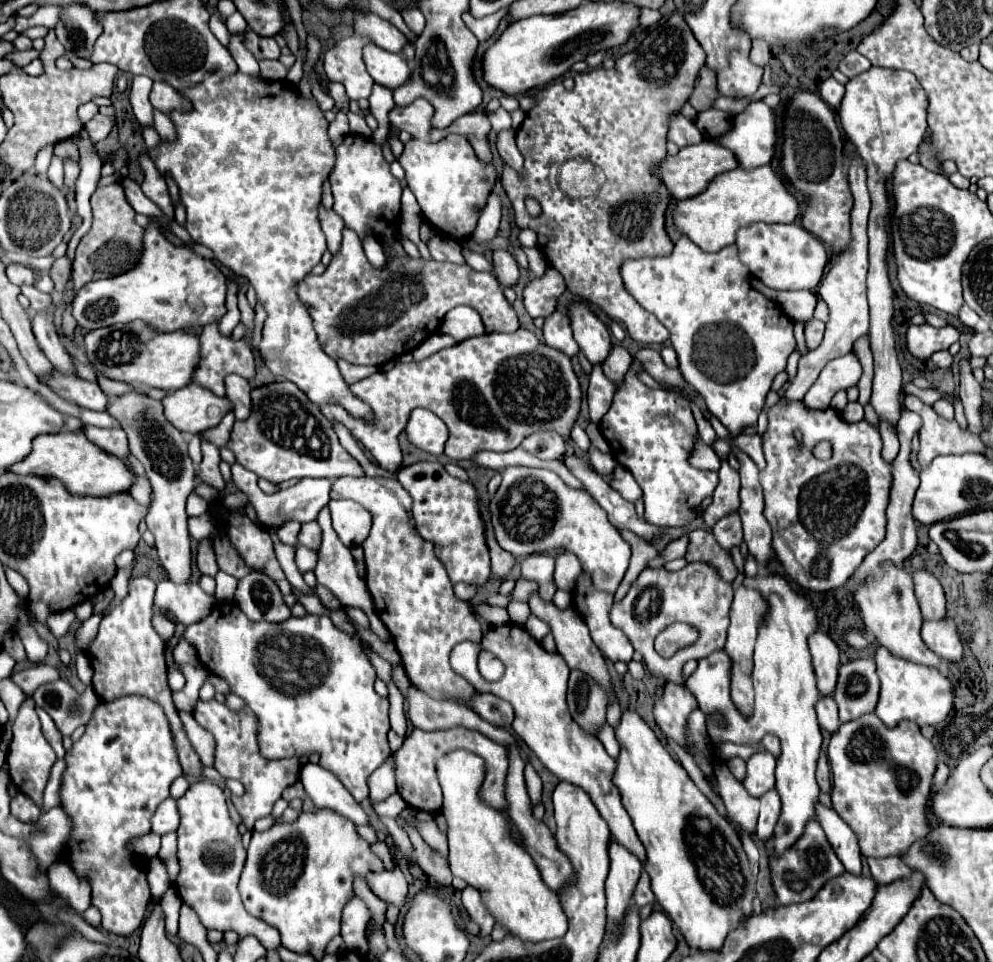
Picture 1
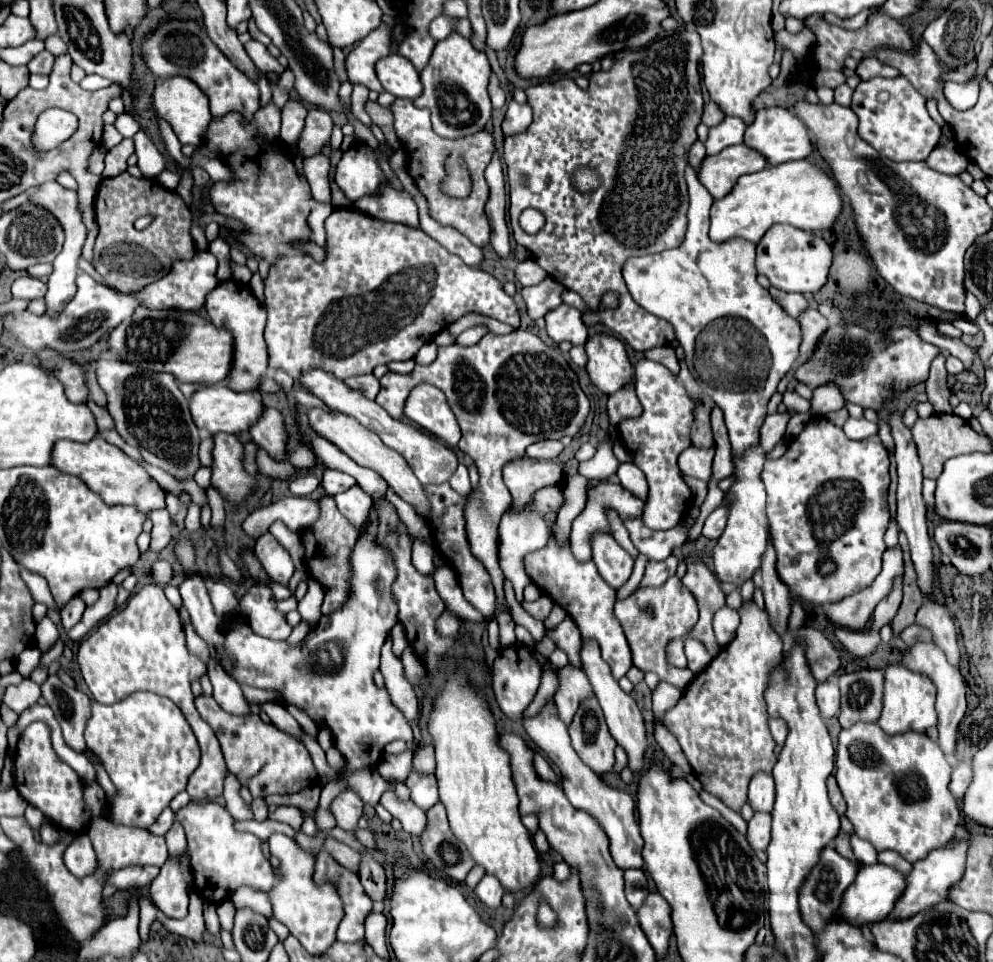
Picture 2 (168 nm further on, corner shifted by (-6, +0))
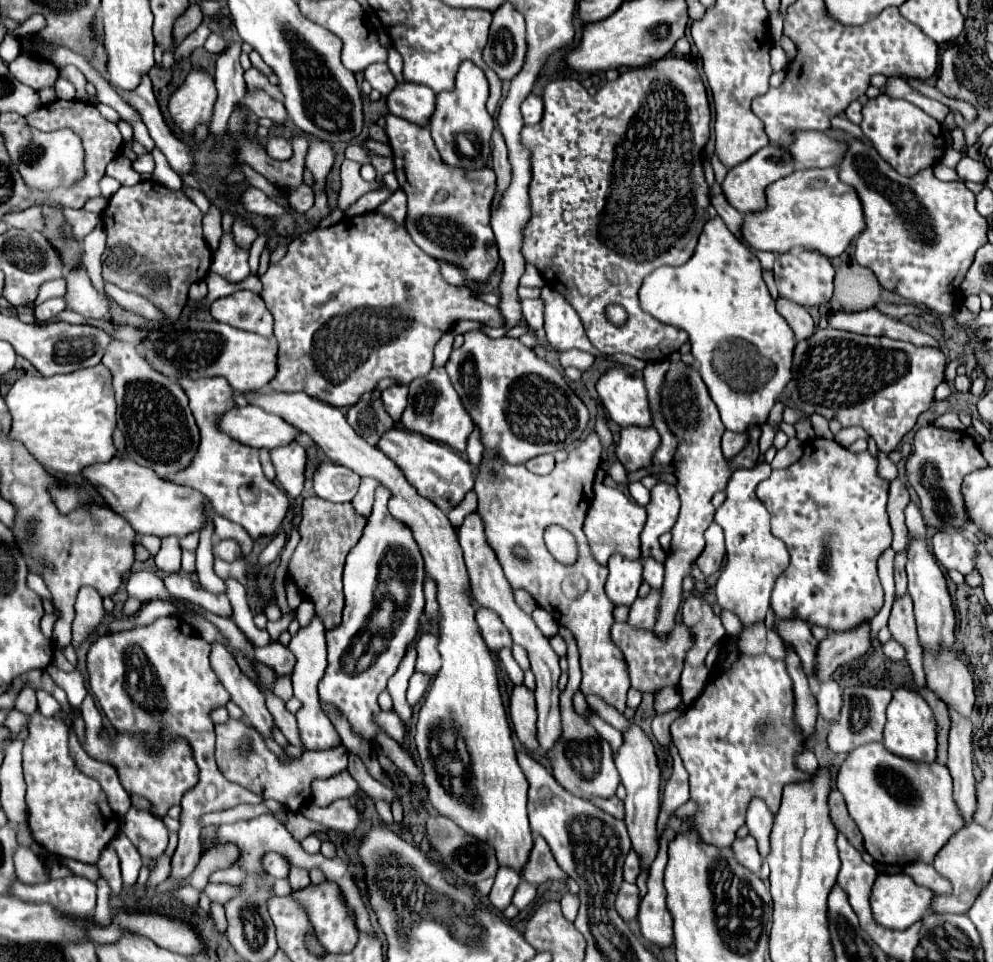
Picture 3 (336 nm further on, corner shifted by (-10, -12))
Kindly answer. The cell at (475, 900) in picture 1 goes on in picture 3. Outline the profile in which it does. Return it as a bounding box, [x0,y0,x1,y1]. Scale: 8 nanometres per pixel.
[490,867,520,911]

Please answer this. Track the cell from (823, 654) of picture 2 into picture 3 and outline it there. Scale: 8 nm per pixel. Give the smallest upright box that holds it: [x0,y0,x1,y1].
[776,619,818,675]

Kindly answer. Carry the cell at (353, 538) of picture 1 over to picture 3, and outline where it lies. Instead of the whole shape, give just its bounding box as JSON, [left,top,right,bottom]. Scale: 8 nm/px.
[354,477,380,515]

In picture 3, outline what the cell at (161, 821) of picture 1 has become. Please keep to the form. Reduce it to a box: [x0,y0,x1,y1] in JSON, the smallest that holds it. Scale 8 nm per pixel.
[122,807,168,859]

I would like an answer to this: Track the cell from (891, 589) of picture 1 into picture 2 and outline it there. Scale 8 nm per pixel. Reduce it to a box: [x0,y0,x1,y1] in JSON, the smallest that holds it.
[902,643,966,755]

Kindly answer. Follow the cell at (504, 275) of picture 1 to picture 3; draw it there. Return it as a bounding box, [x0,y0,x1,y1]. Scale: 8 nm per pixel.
[492,129,510,205]

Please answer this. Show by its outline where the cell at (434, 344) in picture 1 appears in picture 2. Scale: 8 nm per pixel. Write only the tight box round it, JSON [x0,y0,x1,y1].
[456,327,486,345]

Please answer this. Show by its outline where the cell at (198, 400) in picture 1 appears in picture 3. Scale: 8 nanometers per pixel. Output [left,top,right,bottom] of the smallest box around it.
[220,405,300,449]

